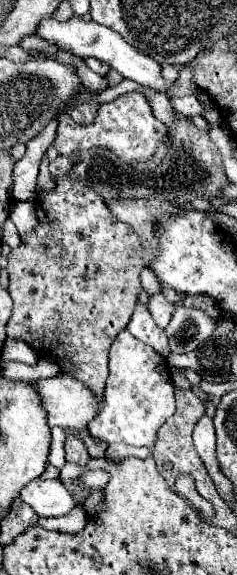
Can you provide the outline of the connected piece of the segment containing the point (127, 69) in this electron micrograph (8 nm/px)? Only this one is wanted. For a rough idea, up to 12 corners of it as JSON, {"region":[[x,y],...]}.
{"region":[[42,19],[38,37],[160,93],[176,85],[110,27]]}

